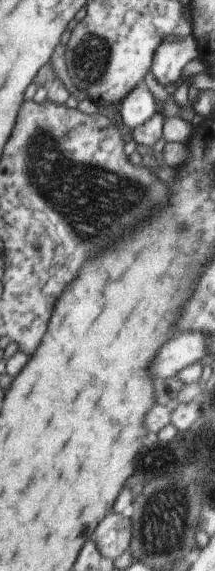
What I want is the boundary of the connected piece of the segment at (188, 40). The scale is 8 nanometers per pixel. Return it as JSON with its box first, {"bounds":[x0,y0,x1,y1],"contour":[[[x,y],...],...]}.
{"bounds":[151,34,199,92],"contour":[[[193,34],[183,37],[183,42],[163,41],[155,51],[154,67],[151,73],[156,81],[171,92],[182,78],[187,63],[199,56],[198,44]]]}

